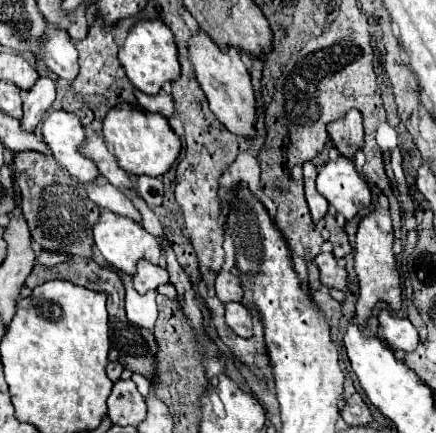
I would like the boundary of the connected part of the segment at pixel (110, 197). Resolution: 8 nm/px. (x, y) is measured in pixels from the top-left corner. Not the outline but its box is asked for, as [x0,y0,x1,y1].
[82,184,140,222]

